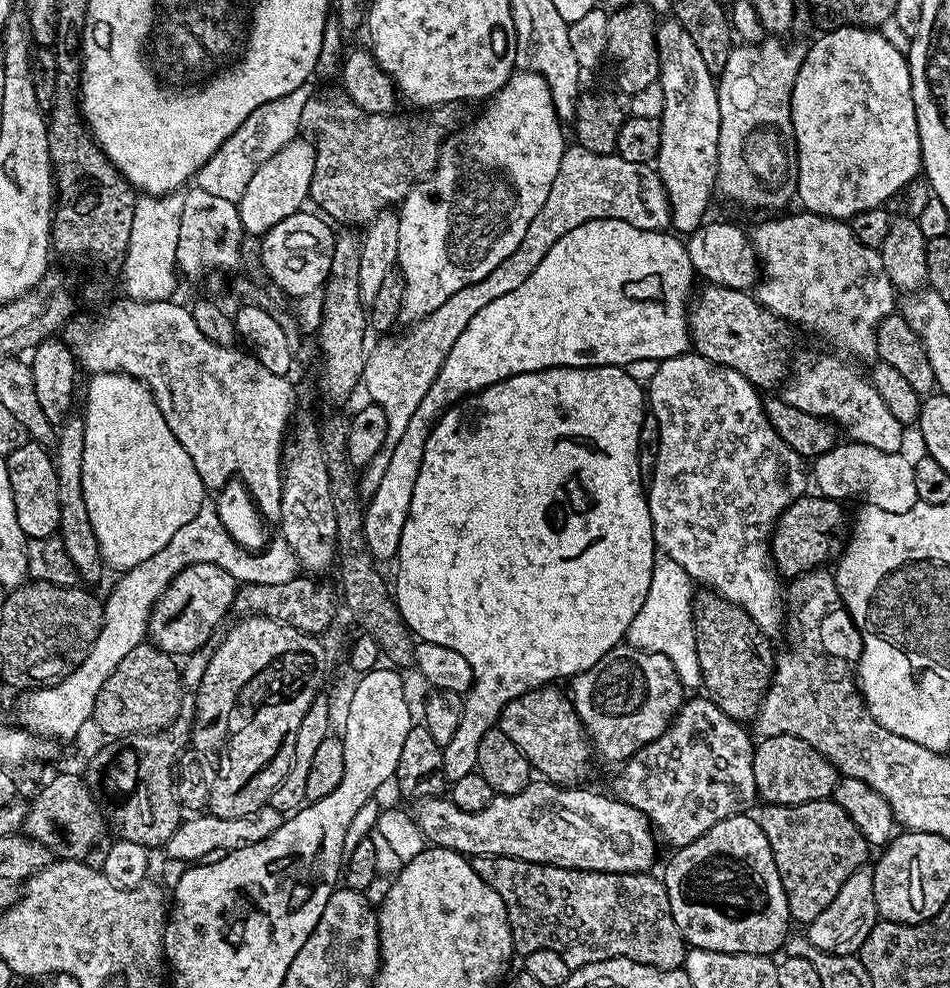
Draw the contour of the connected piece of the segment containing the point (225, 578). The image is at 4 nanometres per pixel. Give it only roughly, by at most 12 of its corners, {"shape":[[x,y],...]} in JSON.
{"shape":[[186,566],[152,608],[147,639],[198,651],[237,587],[218,566]]}

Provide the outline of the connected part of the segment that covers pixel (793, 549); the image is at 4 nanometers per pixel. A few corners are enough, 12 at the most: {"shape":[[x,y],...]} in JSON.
{"shape":[[798,497],[770,537],[795,578],[829,563],[850,532],[839,500]]}

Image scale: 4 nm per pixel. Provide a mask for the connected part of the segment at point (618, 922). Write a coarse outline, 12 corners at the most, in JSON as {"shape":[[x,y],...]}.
{"shape":[[471,857],[512,947],[680,968],[659,875]]}

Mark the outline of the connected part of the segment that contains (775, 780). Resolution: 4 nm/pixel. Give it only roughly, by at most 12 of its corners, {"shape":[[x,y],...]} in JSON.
{"shape":[[802,738],[753,747],[764,804],[826,800],[834,765]]}

